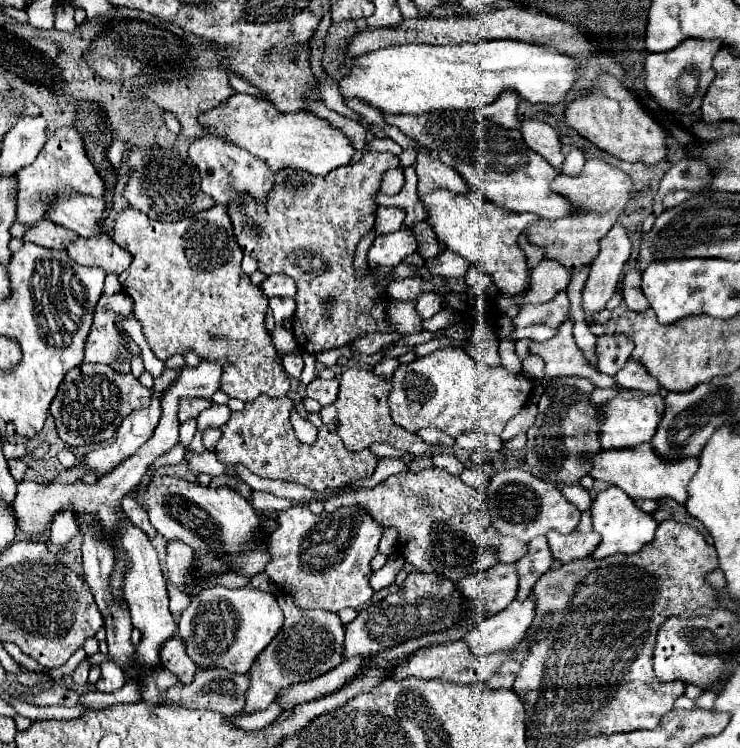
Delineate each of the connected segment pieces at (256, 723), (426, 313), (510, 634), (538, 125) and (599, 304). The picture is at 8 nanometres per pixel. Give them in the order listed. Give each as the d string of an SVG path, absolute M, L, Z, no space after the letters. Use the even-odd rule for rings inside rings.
M274 702L268 710L260 710L260 712L252 712L252 714L242 714L242 716L236 716L236 726L238 728L244 728L246 732L254 732L254 730L260 730L260 728L266 728L268 724L272 724L276 720L276 716L280 714L280 706L278 702Z
M424 292L416 298L416 312L420 316L420 320L432 318L436 312L442 310L442 296L434 294L434 292Z
M534 596L524 602L514 600L508 608L500 610L496 616L482 620L464 636L470 652L474 656L488 656L498 650L514 648L526 634L534 620Z
M526 120L526 122L522 122L520 132L522 132L522 138L528 144L528 148L532 148L540 156L544 156L552 164L552 168L558 168L558 172L562 172L564 156L560 152L558 132L552 126L548 126L546 122L540 122L540 120Z
M614 224L614 228L600 240L598 260L590 266L588 282L582 290L584 312L590 318L594 312L604 310L606 302L612 298L622 266L630 258L630 240L622 224Z

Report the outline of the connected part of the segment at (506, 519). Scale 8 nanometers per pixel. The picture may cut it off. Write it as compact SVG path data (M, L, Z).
M518 468L492 476L492 482L488 484L488 506L492 514L492 526L500 534L516 536L524 542L530 542L536 536L544 536L550 530L570 534L580 522L580 510L564 498L556 484L540 480L530 472Z

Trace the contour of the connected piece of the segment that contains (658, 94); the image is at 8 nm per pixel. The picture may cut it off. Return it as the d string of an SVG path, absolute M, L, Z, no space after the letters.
M684 40L672 52L648 54L644 62L644 90L658 102L658 108L668 114L692 114L700 108L702 98L714 80L712 60L720 50L718 40Z

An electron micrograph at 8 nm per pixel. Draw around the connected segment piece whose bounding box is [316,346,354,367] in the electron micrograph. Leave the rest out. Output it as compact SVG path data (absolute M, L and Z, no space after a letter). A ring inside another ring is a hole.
M343 346L337 349L330 349L327 351L320 352L316 354L316 359L324 366L332 367L337 363L338 358L341 356L346 356L348 360L354 360L354 354L352 354L350 346Z

